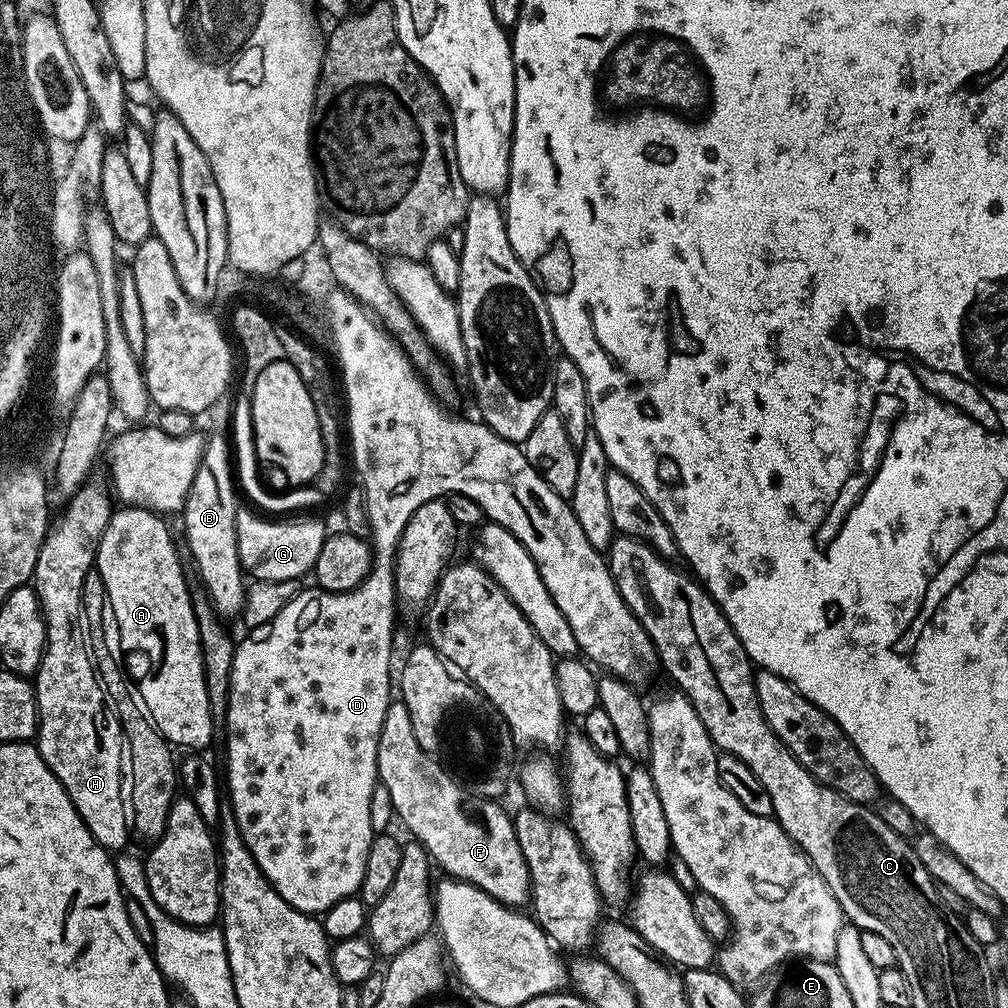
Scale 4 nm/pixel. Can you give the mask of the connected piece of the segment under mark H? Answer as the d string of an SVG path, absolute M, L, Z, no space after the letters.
M95 478L81 485L65 503L68 505L65 506L60 521L57 524L55 521L54 526L49 527L38 554L34 587L36 597L40 600L40 610L44 613L44 653L40 659L40 667L34 673L38 717L34 743L46 766L50 766L58 782L62 782L86 830L90 830L90 834L94 834L96 841L107 848L109 853L116 854L129 847L127 844L128 832L130 836L130 816L126 811L126 788L125 785L124 788L120 785L120 763L122 765L125 763L126 745L119 719L111 718L112 720L104 721L106 692L98 679L98 673L90 655L82 619L84 579L88 572L93 571L96 551L100 548L102 534L114 511L113 497L105 485L104 488Z

